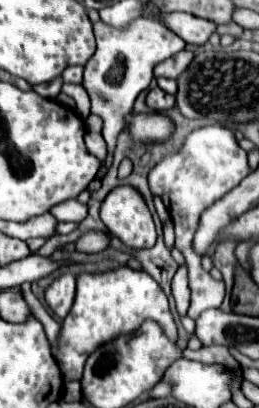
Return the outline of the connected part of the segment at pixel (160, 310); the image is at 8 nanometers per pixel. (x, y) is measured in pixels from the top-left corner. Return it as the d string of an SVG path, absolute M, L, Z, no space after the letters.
M117 266L103 272L81 272L77 276L77 298L63 320L59 348L53 350L63 380L79 380L87 356L99 344L111 340L111 336L133 332L147 318L159 322L167 336L177 340L177 326L169 312L167 296L163 296L163 290L147 272L137 272L129 266Z

